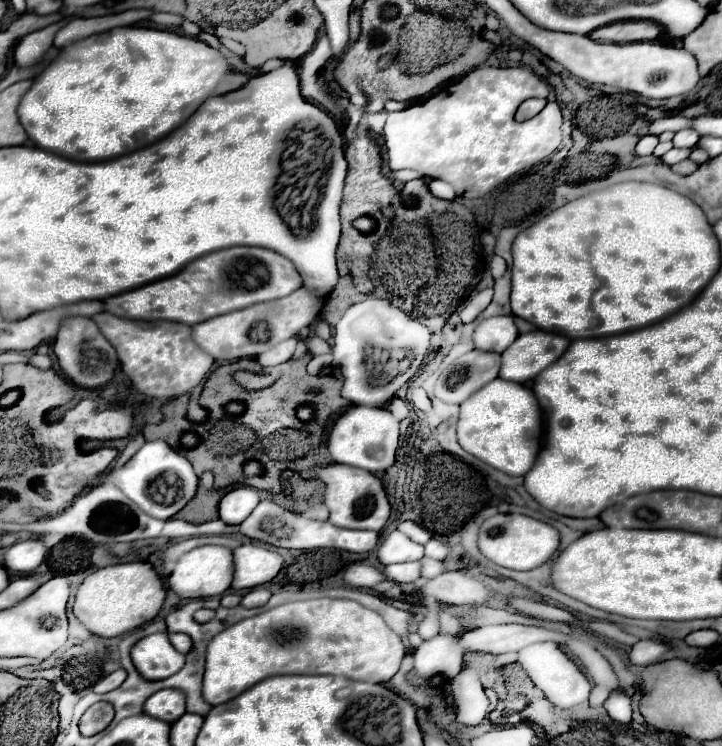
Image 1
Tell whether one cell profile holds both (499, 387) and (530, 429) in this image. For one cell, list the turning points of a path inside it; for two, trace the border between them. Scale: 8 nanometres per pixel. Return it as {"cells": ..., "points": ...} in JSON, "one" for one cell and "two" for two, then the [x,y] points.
{"cells":"one","points":[[533,418]]}

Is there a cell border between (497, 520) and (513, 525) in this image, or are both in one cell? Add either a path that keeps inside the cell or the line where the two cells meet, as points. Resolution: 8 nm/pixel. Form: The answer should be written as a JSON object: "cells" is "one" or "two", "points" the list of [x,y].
{"cells":"one","points":[[505,521]]}

